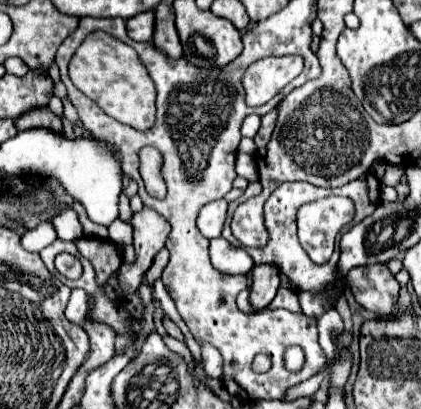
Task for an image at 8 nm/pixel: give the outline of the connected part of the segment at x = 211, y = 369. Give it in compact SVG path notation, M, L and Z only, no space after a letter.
M203 345L201 351L203 351L203 367L205 367L207 375L219 379L221 377L221 355L219 355L219 351L211 345Z

